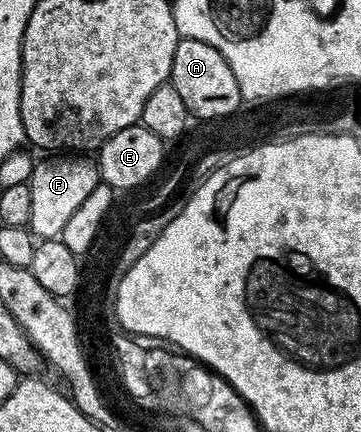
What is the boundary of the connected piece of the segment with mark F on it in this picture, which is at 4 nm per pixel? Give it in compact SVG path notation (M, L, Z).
M55 154L34 165L29 181L30 229L39 240L53 240L62 237L65 222L80 208L81 202L93 194L99 183L99 165L83 154Z

